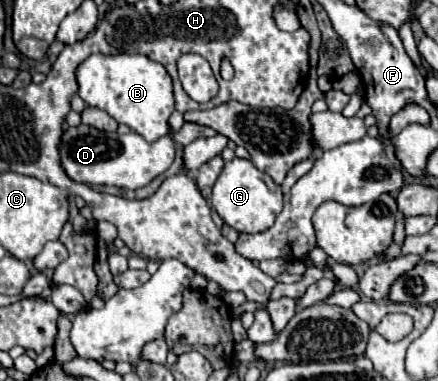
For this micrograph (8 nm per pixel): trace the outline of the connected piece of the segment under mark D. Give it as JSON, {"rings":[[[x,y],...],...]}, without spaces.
{"rings":[[[89,125],[67,127],[59,143],[61,165],[69,179],[85,185],[115,185],[121,189],[139,189],[145,187],[151,179],[161,175],[175,157],[175,145],[169,135],[159,137],[157,141],[145,141],[139,133],[129,131],[125,135],[99,131]]]}

